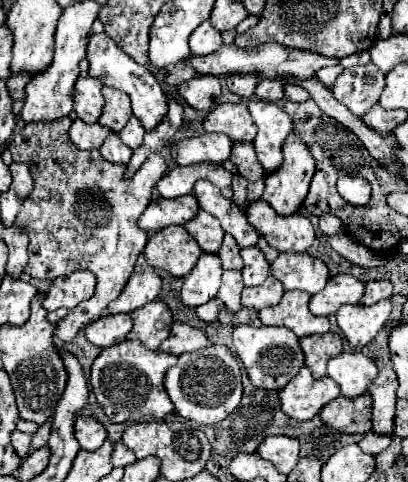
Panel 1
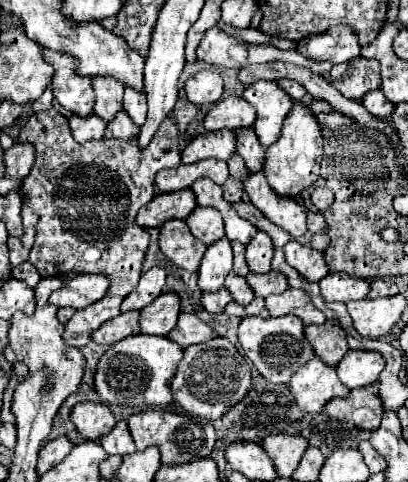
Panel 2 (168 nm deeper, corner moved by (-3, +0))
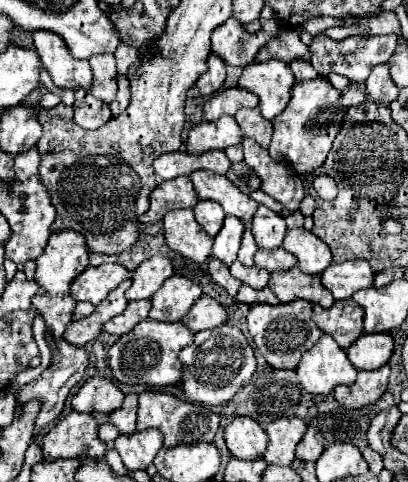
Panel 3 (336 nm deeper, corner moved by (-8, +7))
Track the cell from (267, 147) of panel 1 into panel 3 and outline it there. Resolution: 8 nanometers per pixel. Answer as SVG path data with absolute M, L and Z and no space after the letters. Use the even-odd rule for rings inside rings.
M268 60L268 64L250 64L244 68L240 80L240 88L254 92L260 98L260 112L266 120L274 120L290 102L292 96L292 72L288 64L280 60Z

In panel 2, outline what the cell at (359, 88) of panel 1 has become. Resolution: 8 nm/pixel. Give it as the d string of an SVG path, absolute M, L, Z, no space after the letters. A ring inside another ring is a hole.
M355 57L347 63L337 63L331 69L331 85L335 85L345 97L359 101L367 91L381 87L379 61Z

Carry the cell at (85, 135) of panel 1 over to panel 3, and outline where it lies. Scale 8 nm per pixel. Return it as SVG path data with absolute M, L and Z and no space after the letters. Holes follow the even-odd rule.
M76 92L74 122L84 130L96 130L110 120L110 108L90 92Z

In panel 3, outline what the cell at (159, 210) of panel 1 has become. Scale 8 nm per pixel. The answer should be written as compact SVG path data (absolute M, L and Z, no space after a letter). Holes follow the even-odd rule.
M178 176L174 180L164 180L154 188L150 196L150 210L140 218L140 222L160 222L166 212L176 208L194 208L198 202L198 194L188 176Z

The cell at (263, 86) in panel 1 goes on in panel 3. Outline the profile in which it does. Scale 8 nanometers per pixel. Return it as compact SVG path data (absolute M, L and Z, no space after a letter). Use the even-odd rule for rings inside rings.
M294 60L294 62L290 64L290 68L292 68L292 74L294 74L296 82L312 80L314 76L318 76L318 72L316 72L310 64L304 64L304 62L300 62L300 60Z

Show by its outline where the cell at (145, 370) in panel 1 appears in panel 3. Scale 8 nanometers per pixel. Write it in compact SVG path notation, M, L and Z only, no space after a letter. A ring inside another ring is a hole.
M146 318L112 344L108 350L108 364L114 378L124 384L144 384L148 388L176 386L182 378L182 364L178 354L192 340L194 334L188 332L182 322L156 322Z

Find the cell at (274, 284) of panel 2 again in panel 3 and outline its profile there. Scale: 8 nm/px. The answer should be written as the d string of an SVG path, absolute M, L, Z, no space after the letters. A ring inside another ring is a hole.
M260 248L254 256L254 264L258 268L266 268L272 274L272 272L280 272L280 270L288 270L288 268L296 266L296 256L284 252L282 248L276 248L272 252Z

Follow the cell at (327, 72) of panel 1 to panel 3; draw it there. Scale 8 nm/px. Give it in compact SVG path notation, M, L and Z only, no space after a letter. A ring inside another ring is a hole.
M228 18L222 26L212 32L212 52L226 64L246 68L254 62L258 50L268 44L272 36L264 30L250 34L236 18Z

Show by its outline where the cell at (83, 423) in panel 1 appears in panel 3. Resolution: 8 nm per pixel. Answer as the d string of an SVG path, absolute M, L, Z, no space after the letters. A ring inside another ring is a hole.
M94 376L72 398L72 408L86 414L110 414L124 402L124 394L104 376Z

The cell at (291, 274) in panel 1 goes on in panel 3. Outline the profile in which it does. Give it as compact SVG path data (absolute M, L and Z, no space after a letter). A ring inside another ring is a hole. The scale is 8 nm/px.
M304 228L288 230L282 248L298 258L298 268L306 274L322 274L332 264L330 248Z

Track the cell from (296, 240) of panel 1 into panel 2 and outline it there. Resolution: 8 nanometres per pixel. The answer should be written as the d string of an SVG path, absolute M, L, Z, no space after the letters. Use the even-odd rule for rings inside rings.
M247 171L247 177L243 181L245 193L249 201L263 211L263 215L283 227L293 239L301 239L307 233L305 227L305 209L299 205L297 199L287 199L285 195L275 195L271 191L263 171L251 173Z

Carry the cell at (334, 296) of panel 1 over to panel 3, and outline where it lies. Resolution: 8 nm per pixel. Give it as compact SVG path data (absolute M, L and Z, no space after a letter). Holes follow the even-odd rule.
M348 260L330 264L322 274L322 284L332 292L334 300L348 300L354 292L374 284L374 272L366 260Z

